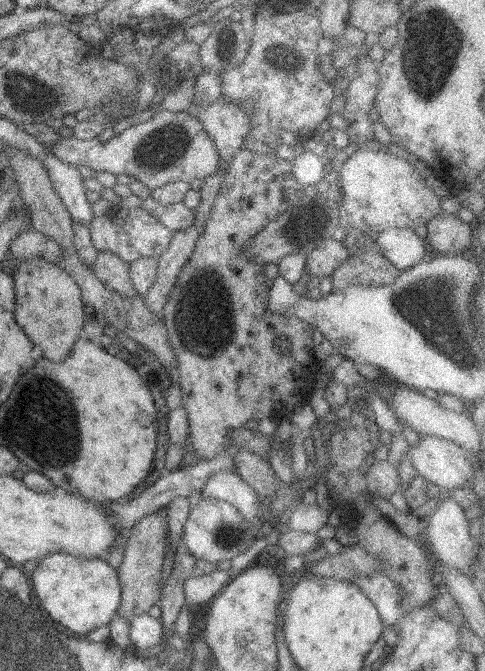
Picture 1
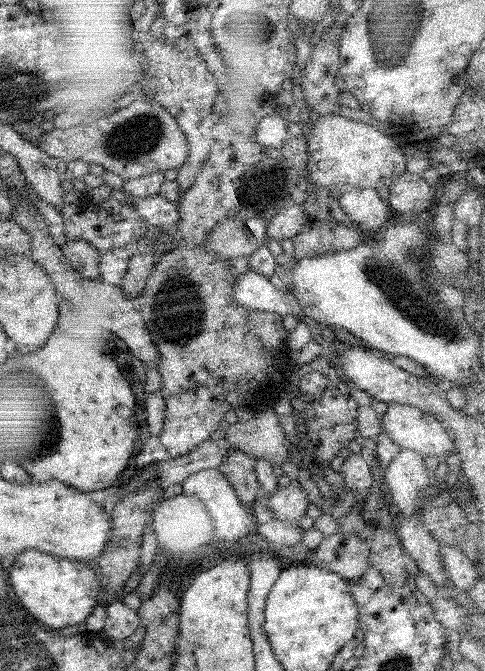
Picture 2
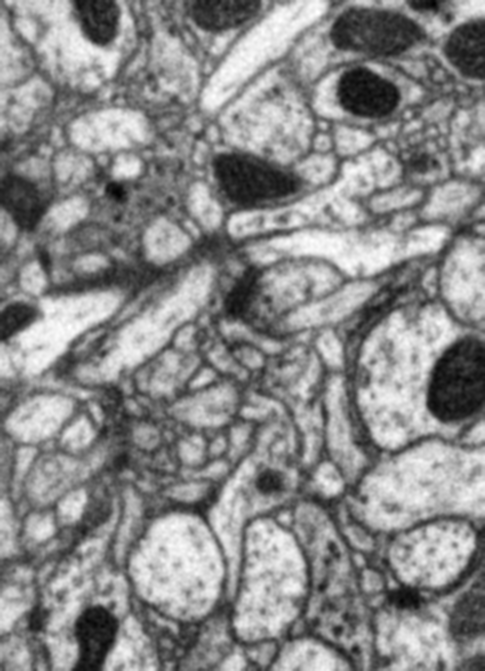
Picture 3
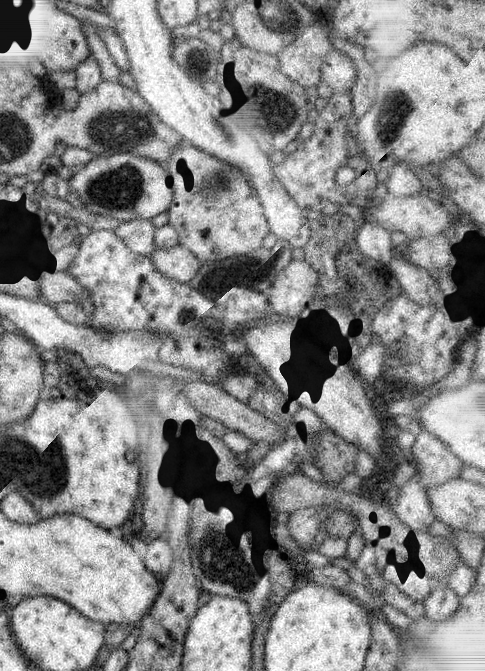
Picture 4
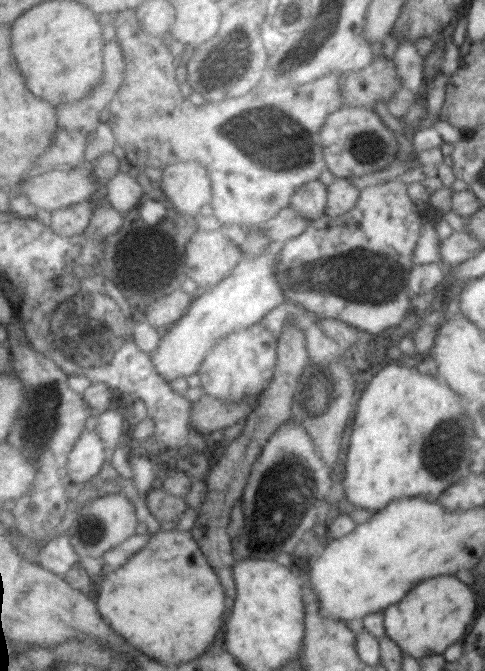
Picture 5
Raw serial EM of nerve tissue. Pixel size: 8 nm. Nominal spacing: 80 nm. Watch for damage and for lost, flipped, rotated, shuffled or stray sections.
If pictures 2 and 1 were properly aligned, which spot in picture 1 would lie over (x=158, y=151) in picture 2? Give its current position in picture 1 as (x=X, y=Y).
(x=184, y=158)

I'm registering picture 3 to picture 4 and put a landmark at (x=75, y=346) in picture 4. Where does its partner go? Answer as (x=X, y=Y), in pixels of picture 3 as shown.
(x=404, y=250)

